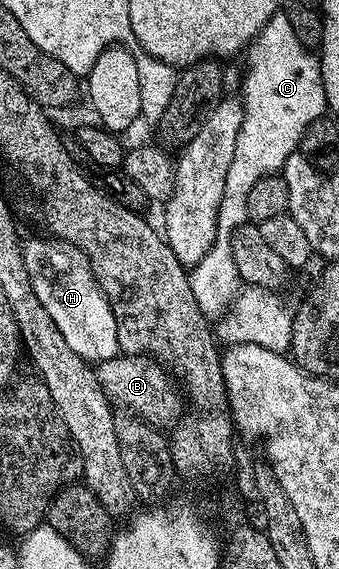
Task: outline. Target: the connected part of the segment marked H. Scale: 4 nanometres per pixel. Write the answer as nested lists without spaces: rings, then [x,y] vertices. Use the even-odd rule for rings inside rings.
[[[34,239],[24,247],[28,273],[32,277],[32,289],[36,289],[40,305],[48,309],[48,317],[56,321],[56,329],[64,333],[64,341],[68,341],[72,353],[87,361],[115,358],[119,354],[116,317],[112,317],[112,309],[96,277],[90,272],[90,263],[85,253],[75,247],[46,239]]]

